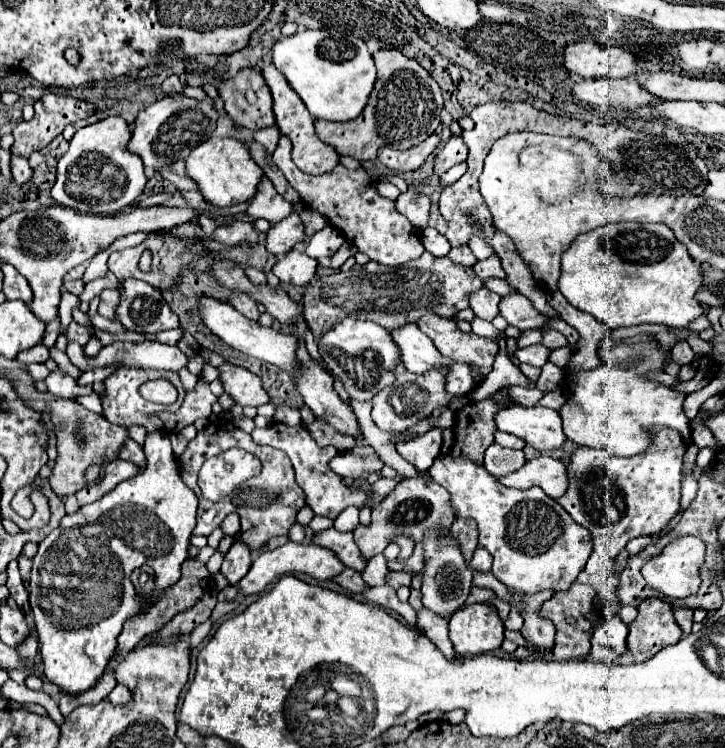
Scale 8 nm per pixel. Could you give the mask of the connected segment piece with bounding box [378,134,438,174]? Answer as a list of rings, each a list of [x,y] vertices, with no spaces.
[[[432,134],[430,138],[426,138],[422,144],[410,148],[410,150],[394,150],[394,148],[380,148],[378,150],[378,160],[394,170],[396,174],[406,174],[412,172],[416,168],[420,168],[424,164],[424,160],[436,150],[438,146],[438,134]]]

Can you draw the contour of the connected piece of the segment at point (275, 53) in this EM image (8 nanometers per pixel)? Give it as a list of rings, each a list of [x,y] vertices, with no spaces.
[[[304,30],[296,32],[288,38],[278,38],[272,48],[272,62],[282,72],[290,88],[300,96],[314,118],[324,118],[332,122],[354,120],[358,112],[364,110],[368,102],[368,94],[376,82],[376,66],[372,54],[364,46],[364,42],[352,34],[342,34],[336,30]]]

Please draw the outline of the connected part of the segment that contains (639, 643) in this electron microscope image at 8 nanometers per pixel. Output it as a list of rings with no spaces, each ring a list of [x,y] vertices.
[[[646,598],[638,606],[638,616],[630,624],[630,652],[634,656],[634,662],[646,662],[654,654],[658,654],[668,644],[676,644],[682,638],[682,630],[674,620],[674,614],[670,610],[670,604],[660,598]]]

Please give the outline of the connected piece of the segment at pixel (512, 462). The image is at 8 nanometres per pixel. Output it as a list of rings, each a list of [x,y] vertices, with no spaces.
[[[496,442],[492,446],[488,446],[486,456],[484,456],[484,468],[496,478],[506,476],[508,472],[516,472],[524,462],[526,462],[526,458],[524,458],[522,450],[504,448]]]

